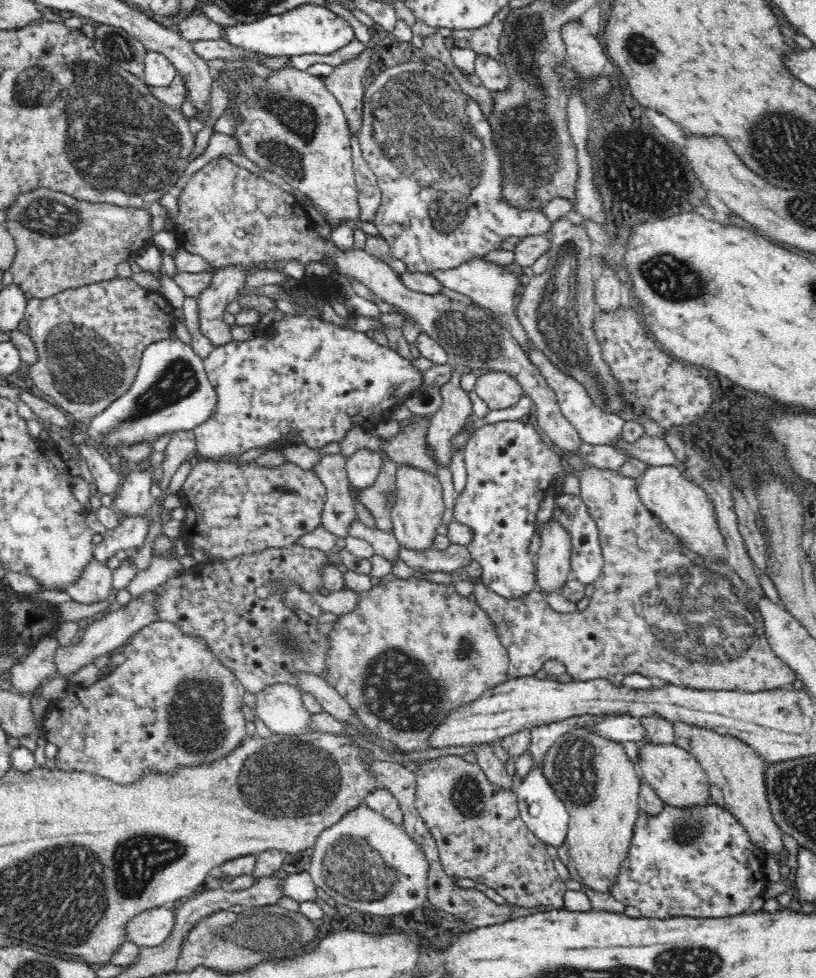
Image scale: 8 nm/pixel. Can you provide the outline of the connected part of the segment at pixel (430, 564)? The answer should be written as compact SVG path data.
M451 544L445 550L412 551L401 547L399 557L418 572L454 572L467 567L472 561L470 551L461 544Z

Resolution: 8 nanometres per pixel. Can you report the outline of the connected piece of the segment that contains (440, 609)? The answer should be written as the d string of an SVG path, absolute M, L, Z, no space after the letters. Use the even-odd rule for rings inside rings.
M413 576L407 580L393 579L387 584L374 585L369 591L359 593L357 607L348 614L340 615L340 620L334 624L329 636L330 656L326 660L326 672L323 673L323 678L356 711L355 715L363 722L364 726L406 752L426 750L428 748L426 740L430 738L434 728L438 728L438 724L446 718L446 714L454 711L457 707L468 705L477 700L489 688L506 682L506 678L509 676L510 655L500 641L495 624L477 602L470 601L468 597L456 592L454 584L445 586Z

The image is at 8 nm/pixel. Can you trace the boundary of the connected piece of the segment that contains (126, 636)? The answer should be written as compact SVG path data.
M160 586L136 596L135 599L130 599L118 610L104 615L101 620L93 623L90 622L87 627L82 627L78 644L64 646L64 648L57 650L56 660L54 660L56 667L58 667L57 676L63 676L68 679L69 676L72 676L82 666L92 663L95 658L105 655L110 651L119 651L126 642L136 636L146 626L161 621L162 619L159 618L157 609L159 588Z

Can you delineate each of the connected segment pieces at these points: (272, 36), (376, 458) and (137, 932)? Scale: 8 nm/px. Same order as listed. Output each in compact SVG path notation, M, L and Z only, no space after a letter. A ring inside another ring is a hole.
M302 4L284 14L267 16L256 22L240 23L222 31L223 38L234 46L270 57L332 54L355 39L354 29L348 20L318 4Z
M359 446L352 456L347 457L345 463L349 484L362 489L376 482L380 466L382 466L382 460L377 452Z
M173 906L146 910L125 926L127 940L138 946L160 946L170 936L174 923Z

